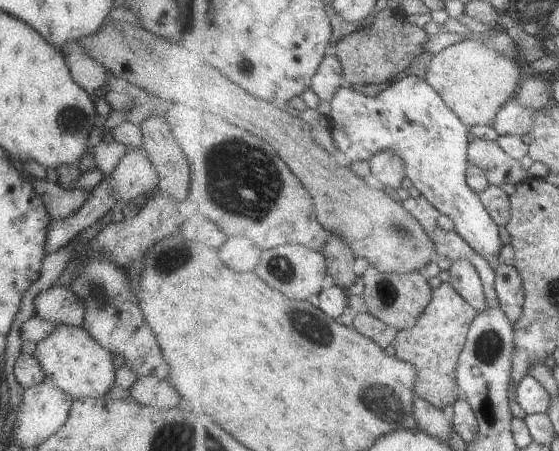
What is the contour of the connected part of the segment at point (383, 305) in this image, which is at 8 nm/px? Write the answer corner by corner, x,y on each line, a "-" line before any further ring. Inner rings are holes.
368,267
366,275
362,277
365,285
361,296
368,311
386,325
399,330
416,326
425,309
433,301
433,289
419,271
394,275
382,273
376,267

